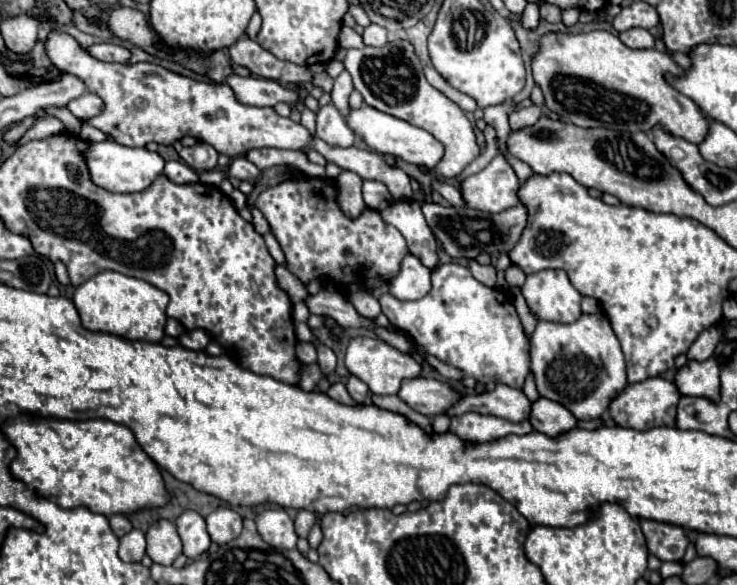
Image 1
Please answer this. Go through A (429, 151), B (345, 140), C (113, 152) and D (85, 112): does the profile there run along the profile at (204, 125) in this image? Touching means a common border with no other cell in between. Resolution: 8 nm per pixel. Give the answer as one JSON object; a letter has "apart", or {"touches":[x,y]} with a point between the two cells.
{"A":{"touches":[375,151]},"B":{"touches":[331,144]},"C":{"touches":[127,146]},"D":{"touches":[103,104]}}

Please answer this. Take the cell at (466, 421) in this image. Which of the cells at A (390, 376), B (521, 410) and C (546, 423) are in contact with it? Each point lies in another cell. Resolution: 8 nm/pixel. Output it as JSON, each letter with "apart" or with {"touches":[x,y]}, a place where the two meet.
{"A":"apart","B":{"touches":[491,415]},"C":{"touches":[530,424]}}

